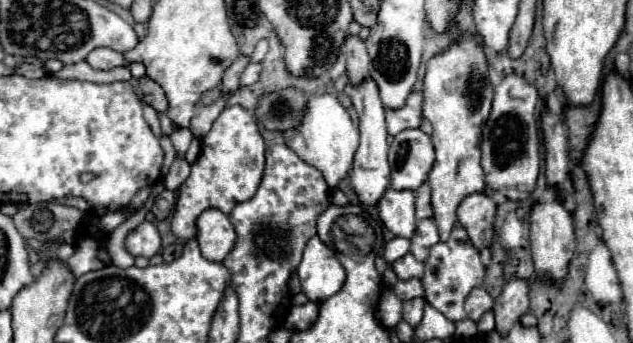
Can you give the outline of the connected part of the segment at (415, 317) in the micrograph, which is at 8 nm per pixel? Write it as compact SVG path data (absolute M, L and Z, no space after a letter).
M416 297L416 299L410 299L410 301L404 301L402 303L402 311L404 311L404 321L410 323L412 327L416 327L422 319L422 313L424 313L424 305L426 301L422 297Z

